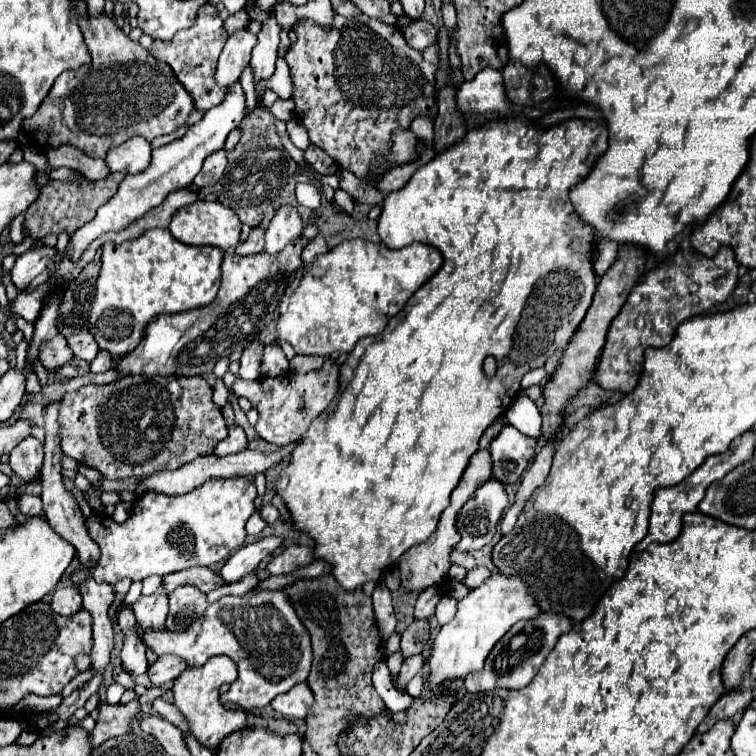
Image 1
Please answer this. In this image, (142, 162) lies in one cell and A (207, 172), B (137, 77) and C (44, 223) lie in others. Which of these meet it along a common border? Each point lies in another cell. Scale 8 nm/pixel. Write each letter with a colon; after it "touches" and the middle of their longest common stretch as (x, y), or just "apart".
A: apart
B: touches (125, 141)
C: touches (119, 171)

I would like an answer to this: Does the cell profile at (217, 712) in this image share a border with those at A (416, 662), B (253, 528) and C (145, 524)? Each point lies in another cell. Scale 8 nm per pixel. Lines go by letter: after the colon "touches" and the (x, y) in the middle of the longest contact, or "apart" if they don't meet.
A: apart
B: apart
C: apart

